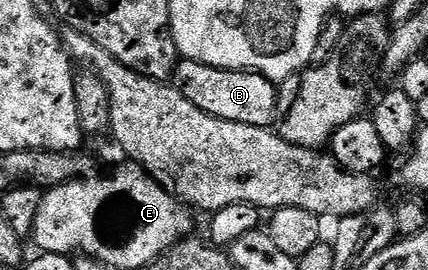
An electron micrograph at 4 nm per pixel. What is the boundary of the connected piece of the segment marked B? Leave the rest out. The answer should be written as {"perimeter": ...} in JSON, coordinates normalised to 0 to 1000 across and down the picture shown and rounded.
{"perimeter":[[[423,215],[411,237],[407,319],[421,333],[425,359],[435,359],[435,374],[444,374],[444,389],[463,389],[472,419],[519,433],[519,448],[636,470],[645,437],[647,311],[598,263],[540,263]]]}

